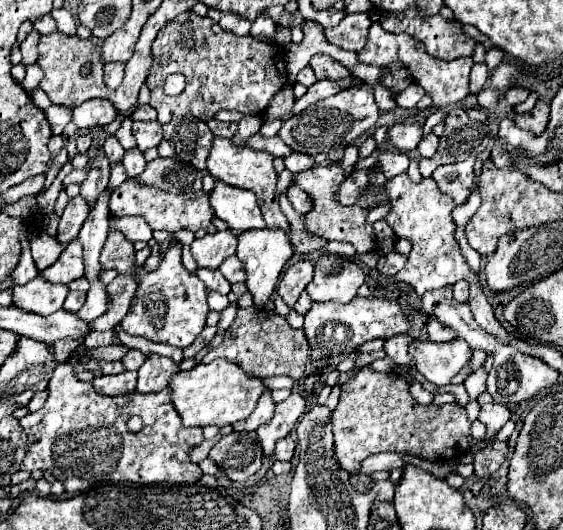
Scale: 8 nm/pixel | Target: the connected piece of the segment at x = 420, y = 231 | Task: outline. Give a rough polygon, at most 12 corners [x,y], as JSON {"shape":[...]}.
{"shape":[[433,178],[387,180],[385,222],[413,248],[395,280],[417,294],[467,280],[473,318],[505,344],[465,262],[455,202]]}

